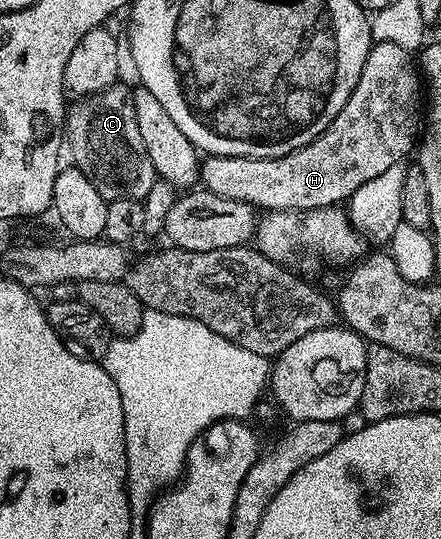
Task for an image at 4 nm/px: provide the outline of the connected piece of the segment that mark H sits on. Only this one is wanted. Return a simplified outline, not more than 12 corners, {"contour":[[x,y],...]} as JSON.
{"contour":[[374,42],[347,105],[283,157],[210,155],[204,190],[341,205],[418,142],[414,56]]}

